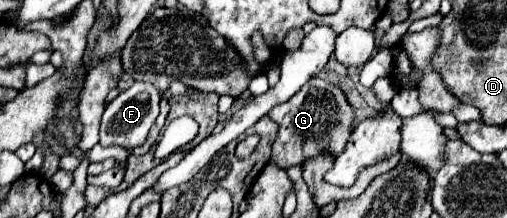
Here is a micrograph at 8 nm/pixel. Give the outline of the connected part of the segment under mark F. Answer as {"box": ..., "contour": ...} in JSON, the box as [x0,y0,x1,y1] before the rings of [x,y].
{"box":[99,83,161,149],"contour":[[[133,83],[127,91],[119,93],[119,97],[107,105],[103,119],[101,119],[101,141],[99,143],[103,147],[121,145],[125,149],[143,145],[151,125],[155,123],[155,119],[159,115],[159,101],[161,101],[161,91],[157,91],[153,85]]]}

